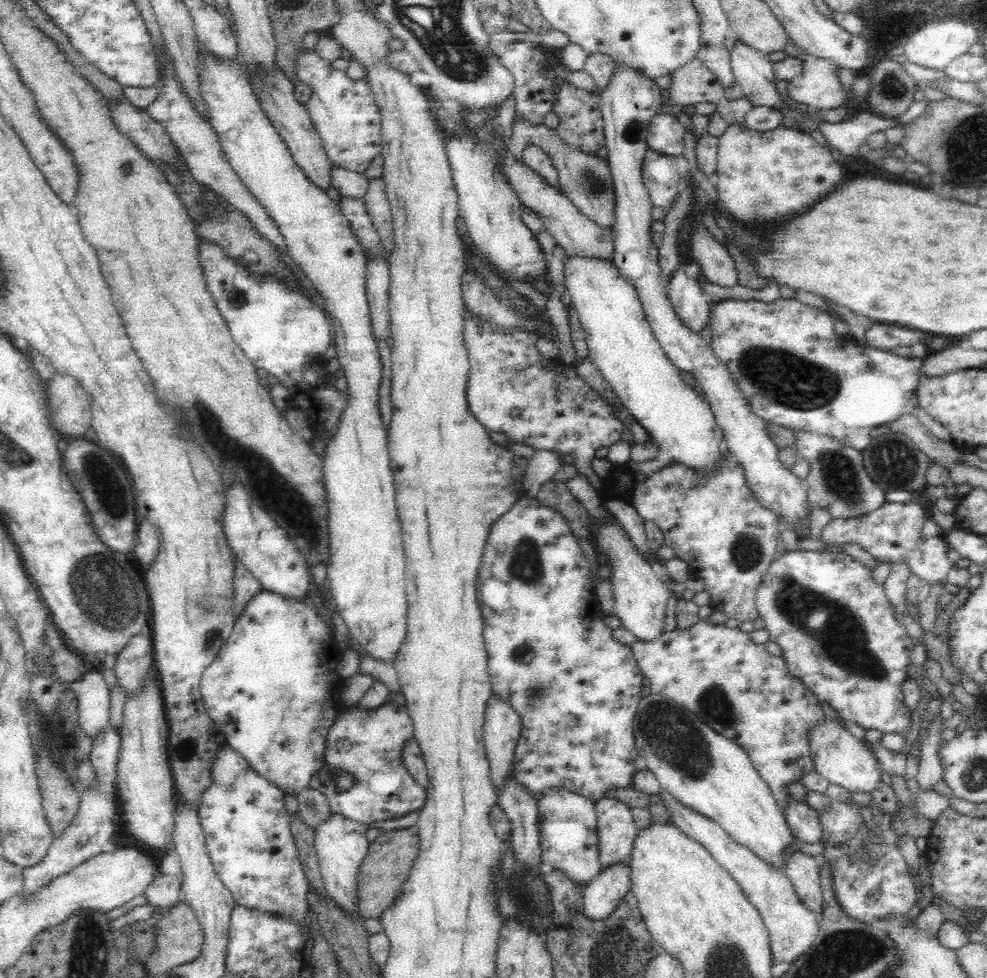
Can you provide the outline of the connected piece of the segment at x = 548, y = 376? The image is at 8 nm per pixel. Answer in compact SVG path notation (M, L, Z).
M465 310L463 322L463 340L465 348L467 349L469 360L469 373L467 380L466 398L468 401L468 410L471 411L476 421L480 422L484 429L488 432L501 432L507 437L508 442L514 442L516 444L524 444L524 446L530 446L534 450L553 450L558 454L569 455L572 457L572 465L575 467L576 472L580 475L587 476L592 482L592 485L596 486L596 491L602 492L603 484L600 477L592 470L592 460L594 452L602 446L609 447L616 444L622 438L622 431L625 428L625 424L615 415L612 406L606 401L600 398L600 395L594 389L590 388L584 379L580 378L576 374L573 368L573 364L557 363L550 359L543 358L537 350L536 342L538 335L536 333L528 333L527 331L519 331L516 328L511 327L496 327L490 319L481 319L478 315L472 315L471 311Z

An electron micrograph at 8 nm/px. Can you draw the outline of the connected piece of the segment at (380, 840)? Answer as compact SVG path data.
M410 828L401 830L381 830L373 842L370 843L365 859L361 862L357 876L357 910L364 919L380 917L381 914L397 899L402 883L408 878L414 861L419 853L419 838L417 832Z

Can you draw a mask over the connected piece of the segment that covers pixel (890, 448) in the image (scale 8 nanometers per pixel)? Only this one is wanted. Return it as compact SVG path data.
M884 433L871 437L868 446L860 451L866 473L882 491L921 491L926 485L926 472L932 464L916 443L902 433Z

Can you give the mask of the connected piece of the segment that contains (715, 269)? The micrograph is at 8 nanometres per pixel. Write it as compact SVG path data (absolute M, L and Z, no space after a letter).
M696 224L690 238L690 254L700 265L701 278L708 283L734 287L738 285L738 272L727 248L721 246L705 226Z

